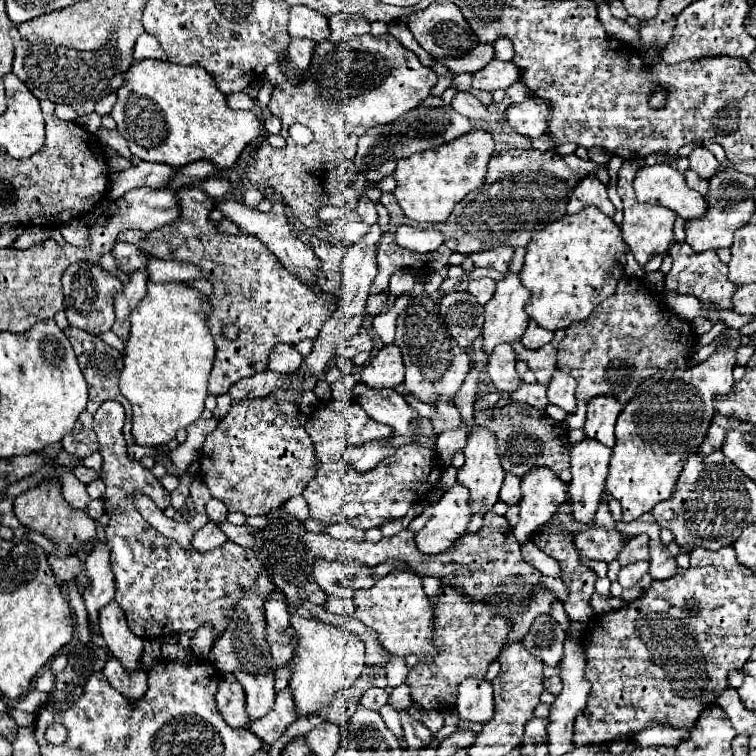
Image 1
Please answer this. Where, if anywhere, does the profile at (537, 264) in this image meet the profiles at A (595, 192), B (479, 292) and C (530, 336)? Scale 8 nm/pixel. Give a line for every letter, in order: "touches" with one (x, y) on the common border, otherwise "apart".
A: touches (596, 207)
B: apart
C: touches (541, 325)

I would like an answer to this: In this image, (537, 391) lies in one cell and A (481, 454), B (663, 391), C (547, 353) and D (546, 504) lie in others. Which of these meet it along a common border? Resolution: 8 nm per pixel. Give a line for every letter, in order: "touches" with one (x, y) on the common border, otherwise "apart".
A: apart
B: apart
C: touches (540, 383)
D: apart

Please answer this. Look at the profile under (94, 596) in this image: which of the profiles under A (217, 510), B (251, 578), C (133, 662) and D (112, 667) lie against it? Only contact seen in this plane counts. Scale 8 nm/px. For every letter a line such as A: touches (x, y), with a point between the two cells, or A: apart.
A: apart
B: touches (111, 570)
C: touches (99, 615)
D: apart

